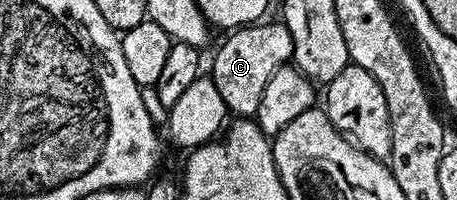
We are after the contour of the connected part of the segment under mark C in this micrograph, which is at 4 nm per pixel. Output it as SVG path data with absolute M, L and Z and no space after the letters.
M255 22L247 24L245 28L233 29L214 56L214 85L216 90L220 90L220 98L224 98L227 113L238 118L257 117L268 78L272 78L278 68L289 65L294 55L292 34L286 29L285 23L266 23Z

